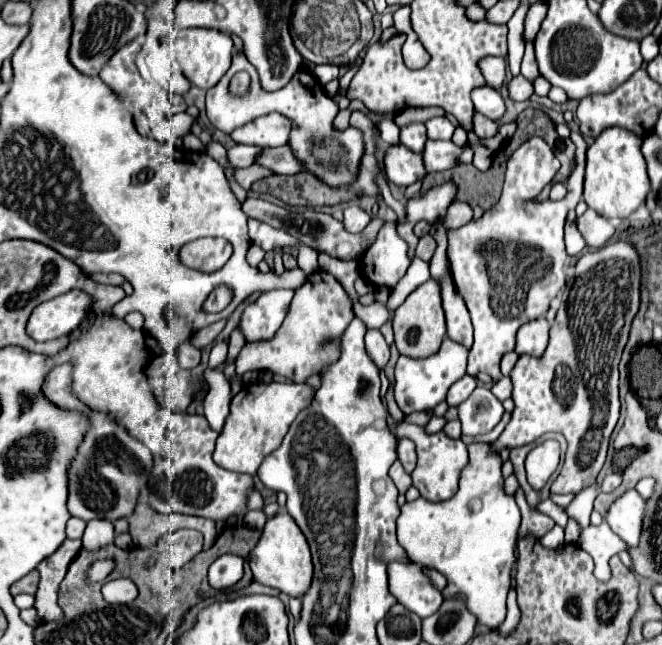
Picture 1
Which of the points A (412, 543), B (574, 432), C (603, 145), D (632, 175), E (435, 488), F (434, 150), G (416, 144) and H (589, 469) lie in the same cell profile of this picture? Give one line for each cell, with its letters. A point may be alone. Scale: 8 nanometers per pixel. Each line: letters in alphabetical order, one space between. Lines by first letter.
A
B H
C D
E
F
G

